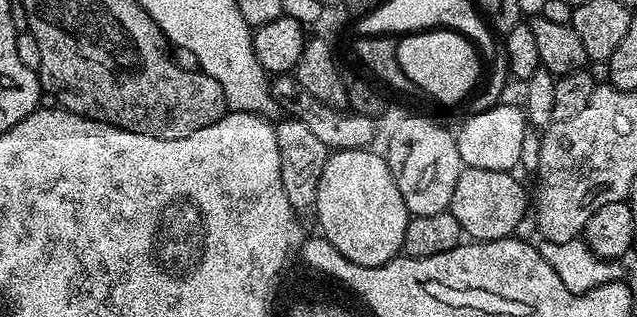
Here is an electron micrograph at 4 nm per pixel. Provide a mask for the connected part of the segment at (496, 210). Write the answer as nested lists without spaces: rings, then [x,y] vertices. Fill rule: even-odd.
[[[464,168],[458,178],[458,186],[454,186],[454,198],[450,211],[454,218],[458,218],[458,226],[465,237],[476,242],[486,240],[506,240],[513,235],[512,232],[524,220],[524,215],[530,212],[530,192],[520,185],[520,180],[512,172],[499,172],[498,170],[478,170],[477,168]]]

